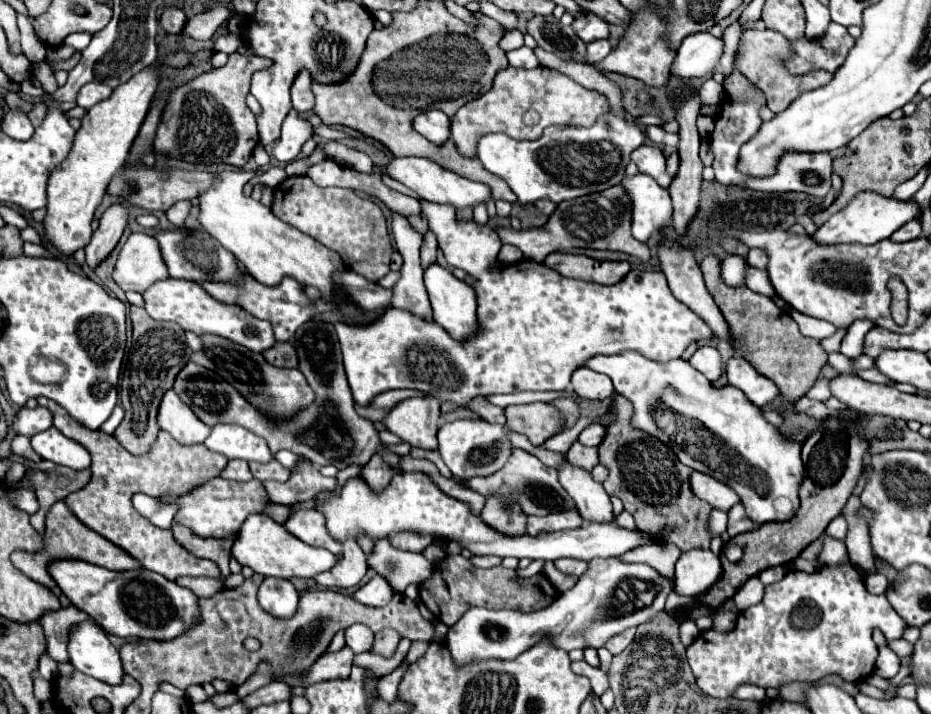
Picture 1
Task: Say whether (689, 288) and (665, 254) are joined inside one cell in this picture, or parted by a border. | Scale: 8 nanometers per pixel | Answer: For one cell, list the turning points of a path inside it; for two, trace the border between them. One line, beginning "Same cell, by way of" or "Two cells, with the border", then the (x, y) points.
Same cell, by way of (679, 281)

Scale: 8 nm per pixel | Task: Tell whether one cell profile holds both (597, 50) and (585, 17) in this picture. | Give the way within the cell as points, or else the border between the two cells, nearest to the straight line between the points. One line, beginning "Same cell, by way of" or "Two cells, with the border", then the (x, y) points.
Two cells, with the border (587, 44), (591, 43), (592, 41), (597, 41), (600, 39), (608, 39)

